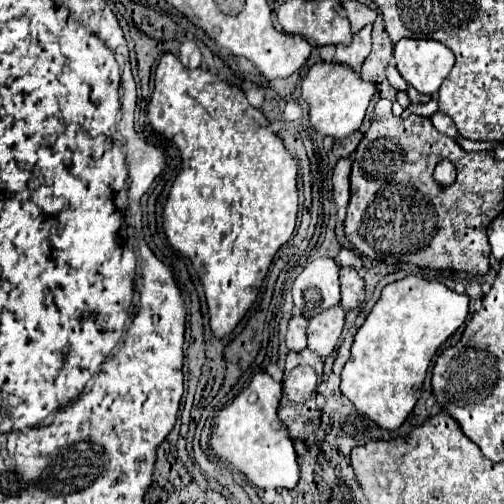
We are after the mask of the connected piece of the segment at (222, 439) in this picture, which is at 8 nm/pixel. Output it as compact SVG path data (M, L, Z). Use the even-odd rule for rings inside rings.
M266 372L252 376L250 384L234 398L232 404L222 408L216 418L212 434L212 448L228 460L234 468L246 474L246 478L266 488L294 488L300 480L300 468L296 462L296 450L288 432L288 426L278 420L278 406L282 400L282 386Z

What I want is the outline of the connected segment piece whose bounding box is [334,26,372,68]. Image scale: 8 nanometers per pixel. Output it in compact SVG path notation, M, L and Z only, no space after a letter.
M364 26L360 32L354 34L352 44L336 46L334 62L358 68L366 60L368 52L370 52L370 30L372 30L372 26Z

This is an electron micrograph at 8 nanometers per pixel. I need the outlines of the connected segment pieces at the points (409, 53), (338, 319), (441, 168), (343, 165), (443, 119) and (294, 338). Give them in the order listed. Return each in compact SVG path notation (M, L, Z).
M404 38L400 42L394 44L394 60L396 60L396 68L402 74L402 78L414 86L418 92L422 94L432 94L440 88L444 76L448 76L448 72L454 66L454 54L450 48L446 48L440 42L432 42L432 40L410 40Z
M336 306L328 312L322 312L320 316L314 316L308 324L308 348L318 352L322 358L330 356L342 334L344 314L346 310Z
M443 160L436 165L433 176L439 184L449 186L456 180L455 166L450 161Z
M350 156L338 160L334 174L332 174L332 184L334 184L334 202L338 208L348 206L350 198Z
M436 112L436 114L432 114L430 118L432 118L434 128L436 128L436 130L440 130L442 134L448 134L450 138L456 138L456 136L458 136L458 132L456 132L456 128L454 128L452 120L450 120L448 116L444 116L442 112Z
M294 316L288 324L288 332L286 332L286 346L290 350L304 350L306 348L306 324L308 320L304 316Z

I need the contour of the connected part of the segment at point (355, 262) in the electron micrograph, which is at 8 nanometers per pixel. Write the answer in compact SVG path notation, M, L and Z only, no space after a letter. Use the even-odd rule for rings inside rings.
M342 248L342 252L336 256L336 262L338 262L340 266L352 266L352 268L356 268L356 270L362 268L360 256L356 256L354 250L348 250L348 248Z

